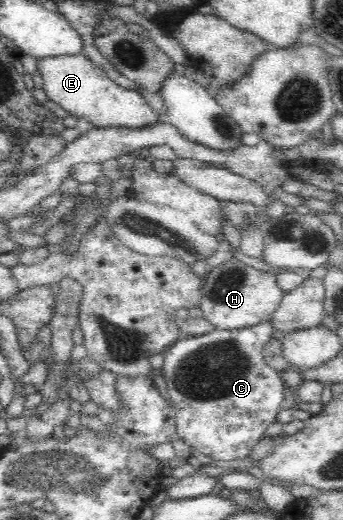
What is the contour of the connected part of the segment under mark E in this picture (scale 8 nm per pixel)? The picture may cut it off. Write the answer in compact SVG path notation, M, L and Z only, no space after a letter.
M82 53L37 58L37 71L43 79L48 100L59 104L75 119L87 119L93 127L140 128L160 121L141 94L119 86Z

